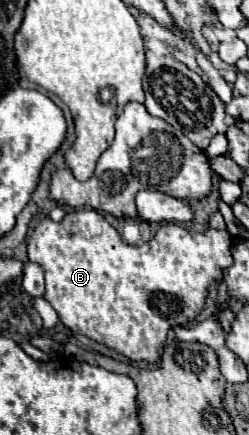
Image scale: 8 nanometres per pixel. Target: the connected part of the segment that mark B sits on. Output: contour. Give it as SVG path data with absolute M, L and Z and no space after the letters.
M79 210L79 212L69 212L65 214L65 218L61 222L53 222L51 218L43 218L37 226L35 226L35 232L31 234L29 238L29 244L27 244L27 258L29 262L35 262L43 268L45 272L45 300L53 306L53 310L57 312L59 320L71 330L71 332L77 332L77 334L83 334L123 356L127 356L131 362L141 362L141 360L147 360L147 362L155 362L159 358L159 348L163 346L165 338L167 338L167 332L173 328L173 326L187 326L189 322L195 320L195 316L203 310L203 304L205 304L205 298L207 298L207 288L213 280L221 280L223 276L223 270L229 268L233 264L233 258L231 258L231 234L227 230L207 230L205 234L195 234L191 230L185 230L173 222L169 224L163 224L163 228L157 230L157 240L153 238L151 242L145 242L141 248L139 246L131 246L127 242L121 240L121 234L113 228L113 226L103 226L103 216L95 210Z

